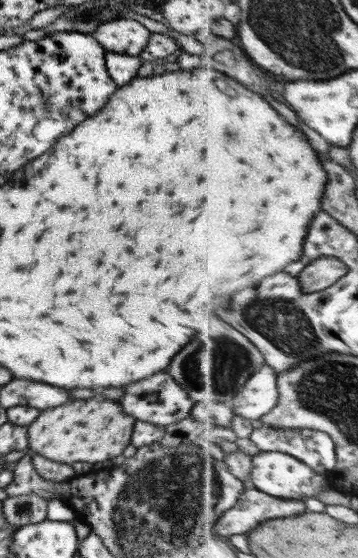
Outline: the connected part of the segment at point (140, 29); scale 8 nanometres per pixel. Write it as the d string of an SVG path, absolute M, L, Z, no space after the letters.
M117 18L101 22L91 35L104 51L138 56L147 44L150 32L138 18Z

